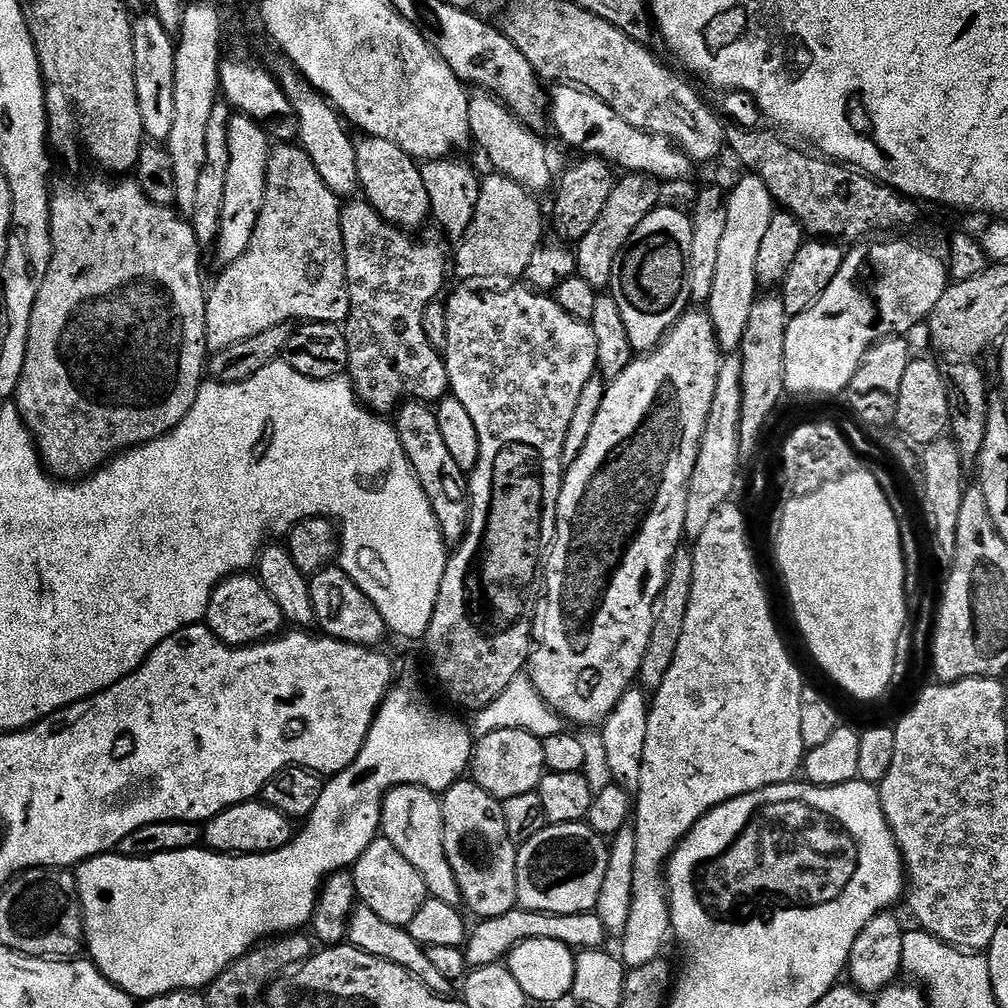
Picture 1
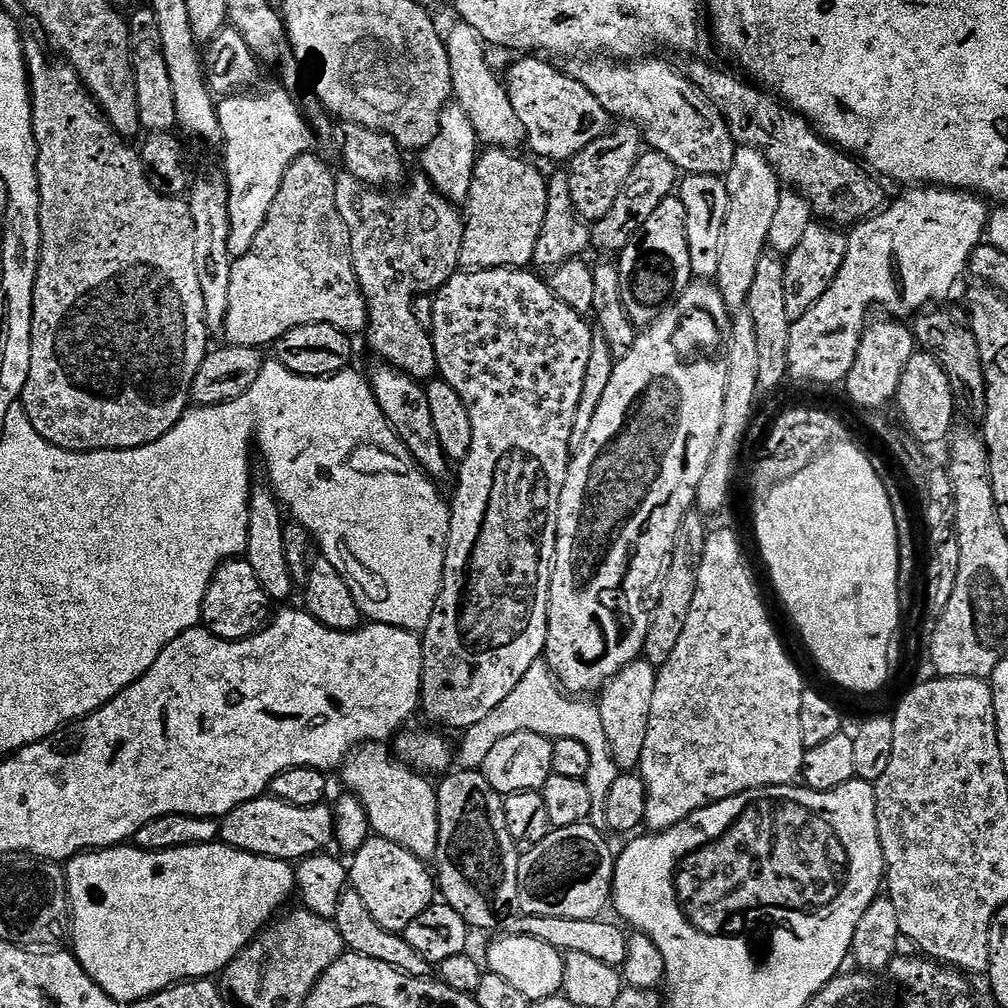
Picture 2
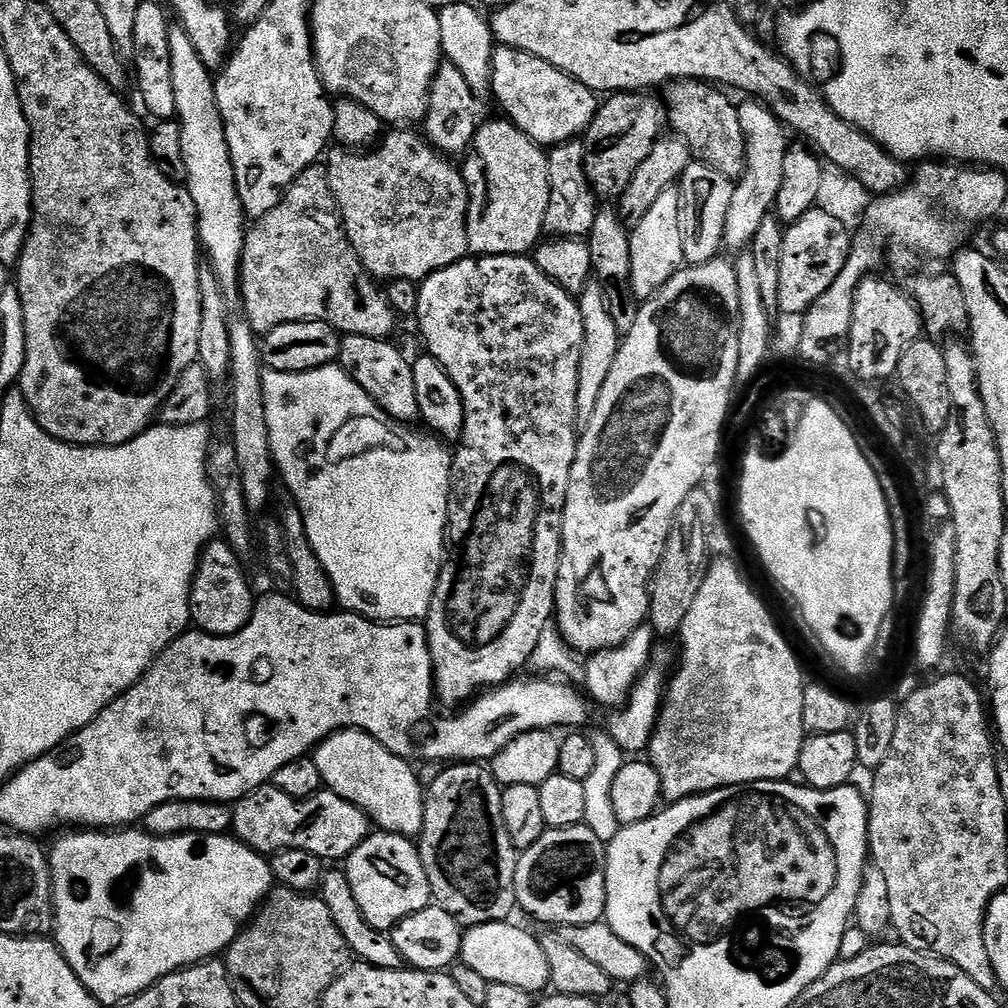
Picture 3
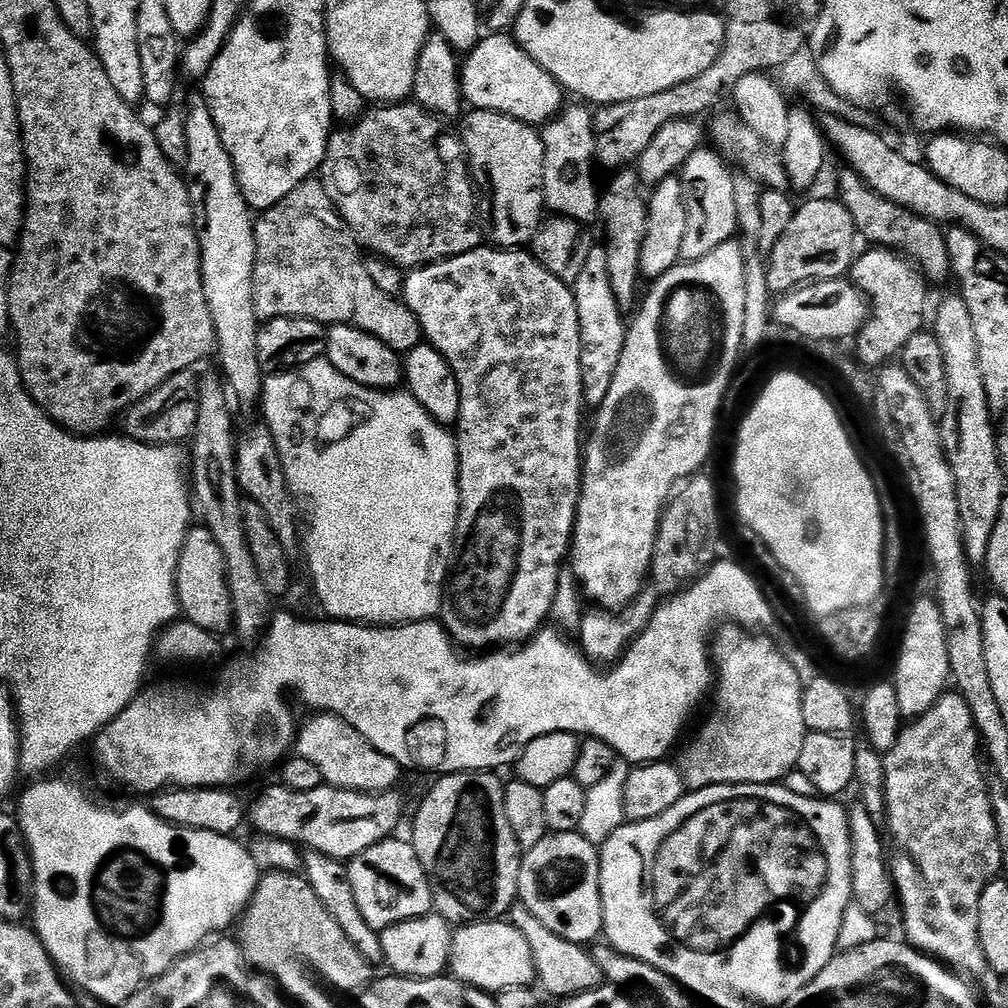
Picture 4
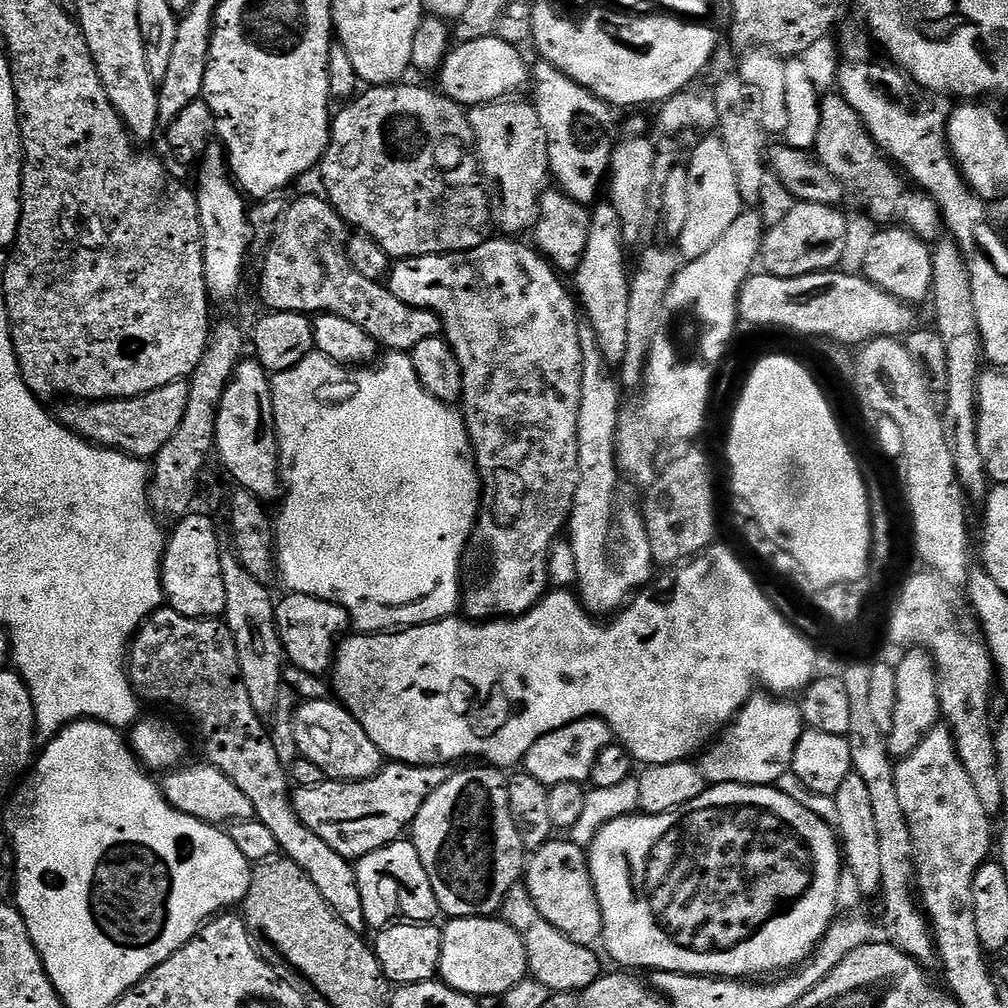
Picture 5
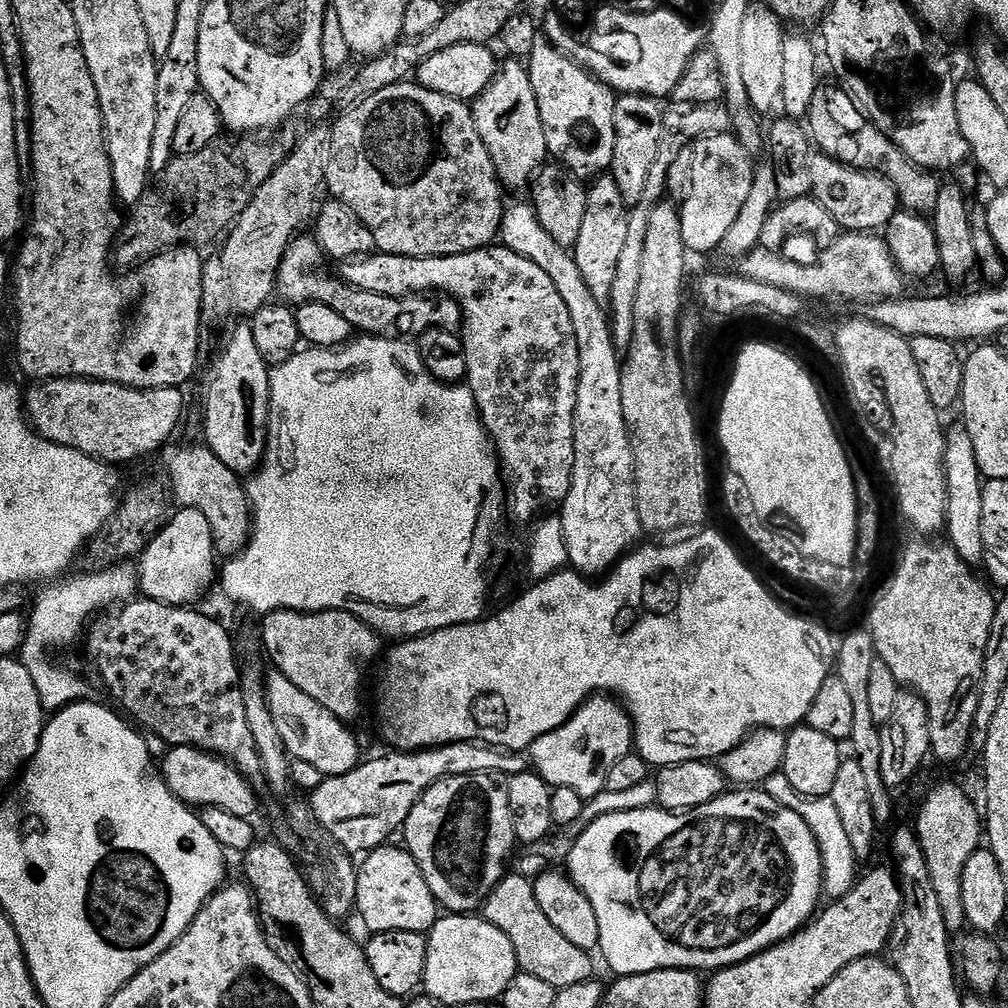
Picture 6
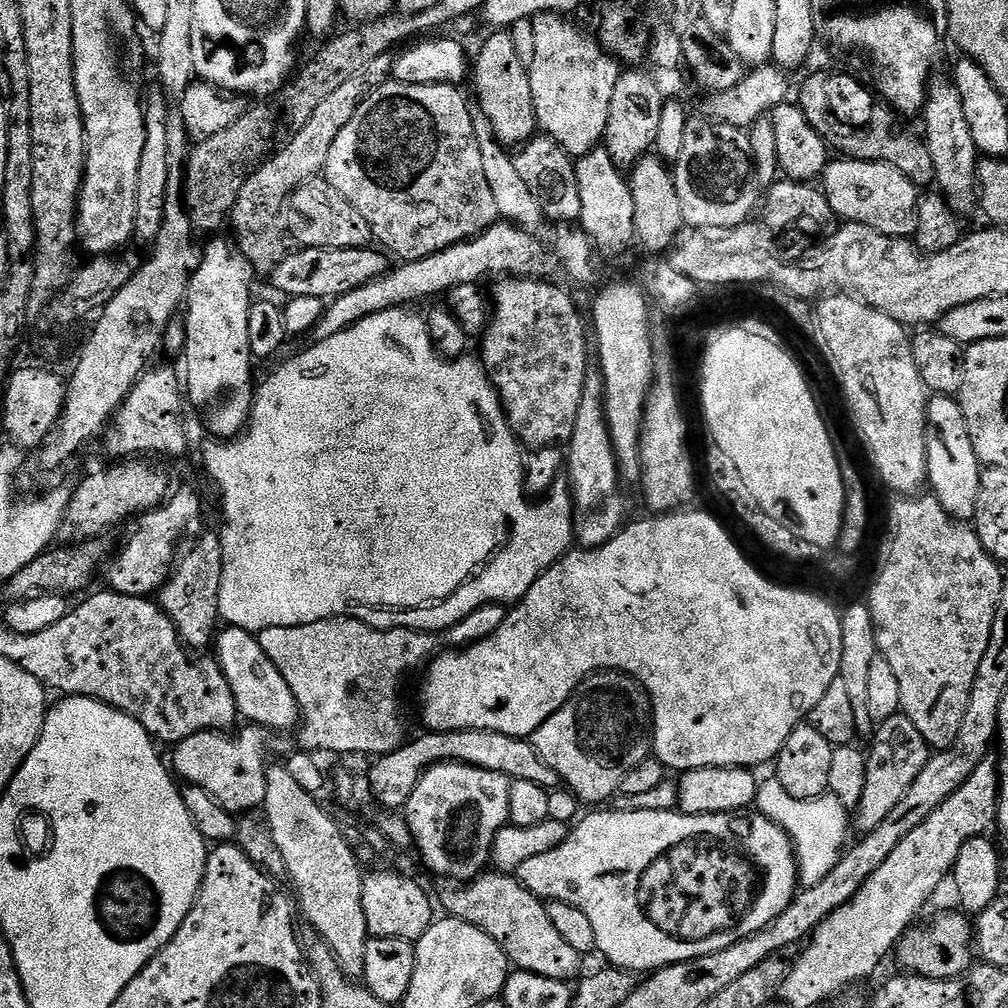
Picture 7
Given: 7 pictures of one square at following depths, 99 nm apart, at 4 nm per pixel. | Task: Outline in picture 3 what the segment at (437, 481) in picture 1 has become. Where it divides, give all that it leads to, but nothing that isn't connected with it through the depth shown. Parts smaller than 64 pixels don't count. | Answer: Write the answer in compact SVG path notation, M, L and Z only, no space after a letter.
M345 335L340 342L339 367L381 408L387 416L394 418L399 424L415 425L420 420L418 410L418 394L414 391L414 374L412 360L404 357L392 345L391 339L379 340L365 336Z

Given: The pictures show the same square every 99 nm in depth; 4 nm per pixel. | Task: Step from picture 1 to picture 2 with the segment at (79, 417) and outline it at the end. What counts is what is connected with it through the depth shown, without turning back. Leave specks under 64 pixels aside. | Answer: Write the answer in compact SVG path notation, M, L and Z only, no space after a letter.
M24 40L22 51L24 53L24 66L28 71L28 94L32 101L32 133L36 143L36 173L38 174L38 194L40 195L40 248L39 255L34 261L35 276L33 278L32 329L30 330L30 370L28 371L28 381L22 393L22 403L26 414L30 418L30 422L34 426L34 430L38 430L38 434L42 438L46 438L46 442L50 442L59 448L65 448L68 452L95 452L101 448L137 448L157 440L162 434L166 434L172 429L174 423L172 412L164 407L175 398L176 391L179 388L187 389L189 387L192 377L196 375L196 372L202 366L204 357L210 351L210 345L208 345L210 335L205 320L201 284L198 282L197 273L194 271L193 265L194 225L188 209L188 201L179 195L169 194L157 187L152 177L149 176L147 168L144 167L139 151L135 147L131 148L128 145L131 143L121 135L116 125L105 116L103 108L96 101L96 97L84 87L84 82L81 80L80 75L72 69L71 64L67 60L63 58L48 60L47 50L36 40Z

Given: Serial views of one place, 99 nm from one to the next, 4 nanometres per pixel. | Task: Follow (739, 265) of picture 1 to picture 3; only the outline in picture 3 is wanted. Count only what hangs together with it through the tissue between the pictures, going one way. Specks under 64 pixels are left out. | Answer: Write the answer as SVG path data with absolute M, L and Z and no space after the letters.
M745 99L745 104L739 105L738 122L744 131L744 145L748 166L740 179L735 181L730 198L730 214L726 214L726 230L724 243L730 249L744 250L749 247L758 234L758 226L773 211L778 189L782 187L782 166L790 147L790 141L784 137L785 125L780 123L767 104L755 99Z

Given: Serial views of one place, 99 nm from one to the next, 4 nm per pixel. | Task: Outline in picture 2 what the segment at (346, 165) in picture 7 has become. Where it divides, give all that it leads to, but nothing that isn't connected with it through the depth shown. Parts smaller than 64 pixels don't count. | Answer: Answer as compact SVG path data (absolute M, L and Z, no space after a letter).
M344 170L336 176L336 205L338 214L342 214L342 228L346 233L348 250L352 254L352 265L358 274L364 301L368 304L366 337L369 346L380 355L381 361L416 379L424 380L436 372L436 355L431 335L416 320L414 298L441 288L461 267L464 217L461 209L453 201L447 200L427 176L417 174L406 184L399 190L379 192L376 189L379 187L369 186Z

